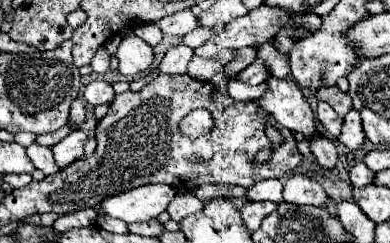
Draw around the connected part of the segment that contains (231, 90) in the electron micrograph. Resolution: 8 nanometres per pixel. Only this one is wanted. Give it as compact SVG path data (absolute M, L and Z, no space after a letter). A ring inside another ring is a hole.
M232 79L228 83L228 94L237 101L246 101L249 99L258 99L266 91L266 82L257 86L250 87L246 83L237 79Z

